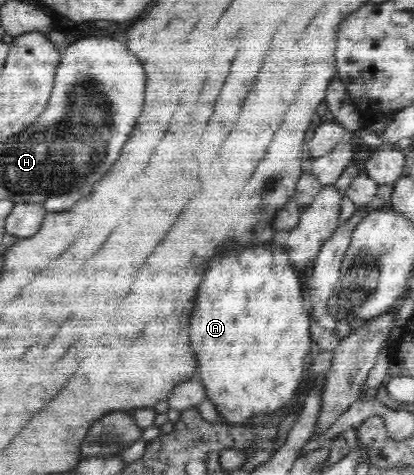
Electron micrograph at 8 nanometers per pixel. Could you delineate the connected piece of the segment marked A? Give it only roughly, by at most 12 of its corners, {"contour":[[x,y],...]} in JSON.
{"contour":[[281,245],[218,255],[190,341],[226,425],[285,410],[313,341]]}

